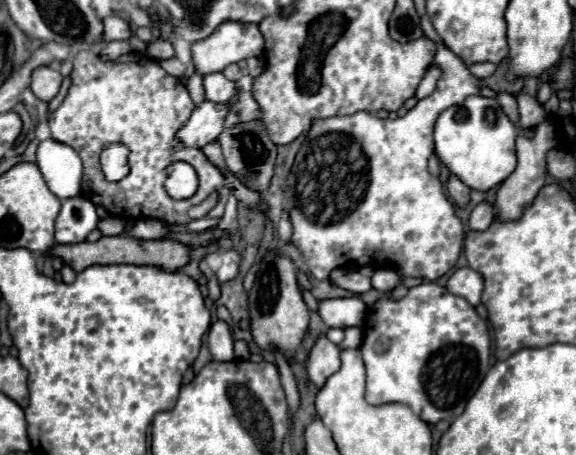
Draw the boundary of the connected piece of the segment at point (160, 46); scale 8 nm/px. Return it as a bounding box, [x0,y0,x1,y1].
[146,41,174,61]

